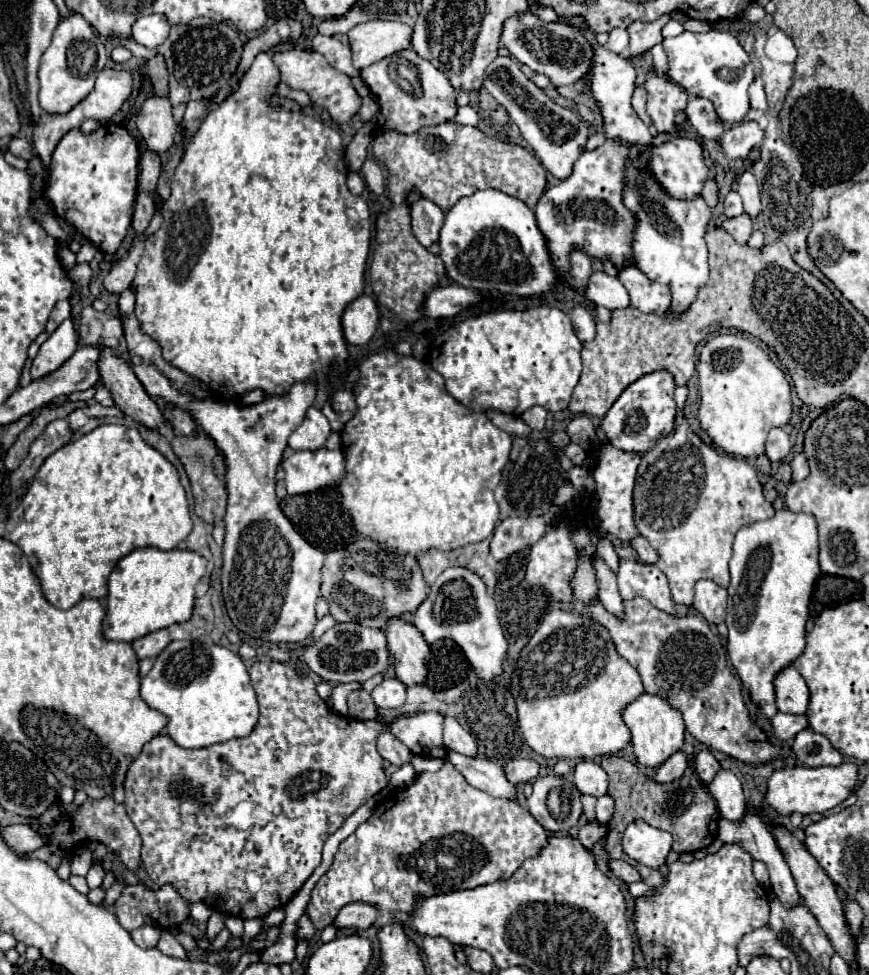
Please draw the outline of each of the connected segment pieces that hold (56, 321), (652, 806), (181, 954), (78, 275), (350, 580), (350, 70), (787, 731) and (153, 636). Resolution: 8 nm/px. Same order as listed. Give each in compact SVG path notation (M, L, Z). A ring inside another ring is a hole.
M60 300L60 302L54 306L52 314L50 314L50 320L48 320L48 324L46 324L46 332L52 334L68 316L70 316L70 302L68 302L68 300Z
M606 756L602 762L604 770L610 776L610 788L608 792L614 796L616 800L616 810L612 820L608 822L608 836L606 836L606 852L610 854L610 858L618 860L624 858L624 850L622 850L622 832L624 826L628 826L628 822L632 822L632 818L644 818L648 820L648 824L658 826L660 830L666 830L674 836L674 852L696 852L702 848L708 848L714 838L716 838L716 802L712 798L712 794L706 790L706 786L700 782L700 778L696 778L694 770L688 768L684 772L682 778L674 780L674 782L654 782L650 780L646 774L642 774L642 770L618 756Z
M162 932L162 936L160 936L160 942L158 942L158 946L156 946L160 952L164 952L166 956L172 956L172 958L186 958L188 956L188 952L182 948L182 944L170 934L170 932Z
M74 264L70 270L68 270L68 276L72 278L72 282L82 288L82 286L88 286L90 284L90 276L92 276L92 268L90 264Z
M356 540L346 548L326 552L320 598L326 600L336 622L358 622L370 628L384 628L388 618L416 610L426 594L428 586L412 554L384 550L372 540Z
M316 34L312 40L312 48L320 54L324 54L324 58L328 60L330 66L334 66L336 70L348 74L348 76L360 76L360 70L356 70L352 66L352 58L350 58L350 48L346 44L342 44L340 40L332 38L332 36L322 36Z
M778 712L778 714L772 718L772 728L774 728L774 734L776 734L778 740L790 740L790 738L794 738L800 730L804 730L806 726L808 726L806 716L794 716L794 714Z
M166 628L150 632L132 642L138 658L156 658L168 644L170 644L170 634Z

